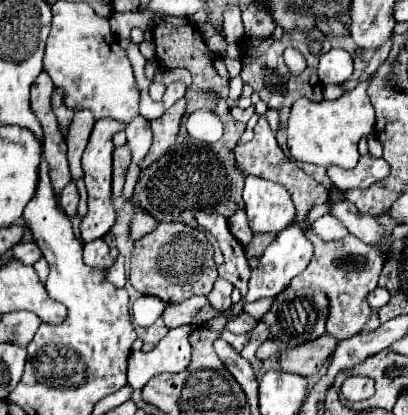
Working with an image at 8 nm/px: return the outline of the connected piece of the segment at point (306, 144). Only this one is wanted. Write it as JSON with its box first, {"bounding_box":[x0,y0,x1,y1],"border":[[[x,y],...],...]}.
{"bounding_box":[288,80,374,169],"border":[[[369,80],[358,83],[356,89],[348,91],[344,97],[336,101],[320,101],[312,103],[308,99],[298,99],[288,117],[288,151],[294,161],[306,161],[322,167],[338,165],[344,169],[356,167],[360,153],[358,141],[362,135],[370,135],[374,131],[374,111],[368,99]]]}

